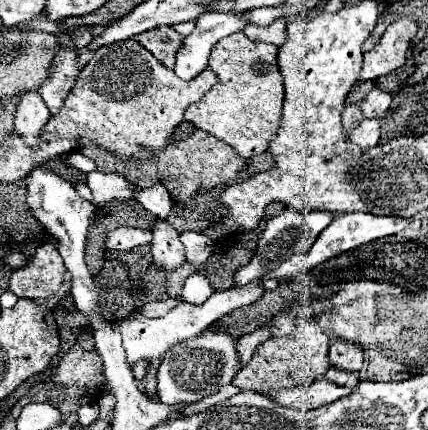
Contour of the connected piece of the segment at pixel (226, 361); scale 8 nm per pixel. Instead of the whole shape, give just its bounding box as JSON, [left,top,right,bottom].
[158,325,240,405]

